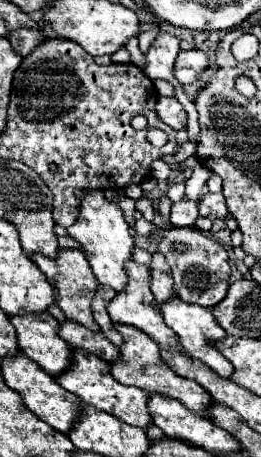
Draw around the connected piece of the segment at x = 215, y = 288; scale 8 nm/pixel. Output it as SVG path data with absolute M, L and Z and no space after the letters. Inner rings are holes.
M199 236L199 240L193 240L189 244L189 250L183 252L181 256L179 256L179 252L169 252L167 262L169 262L171 274L173 274L173 290L183 302L211 308L225 298L227 288L229 288L231 268L229 268L227 250L219 242Z

